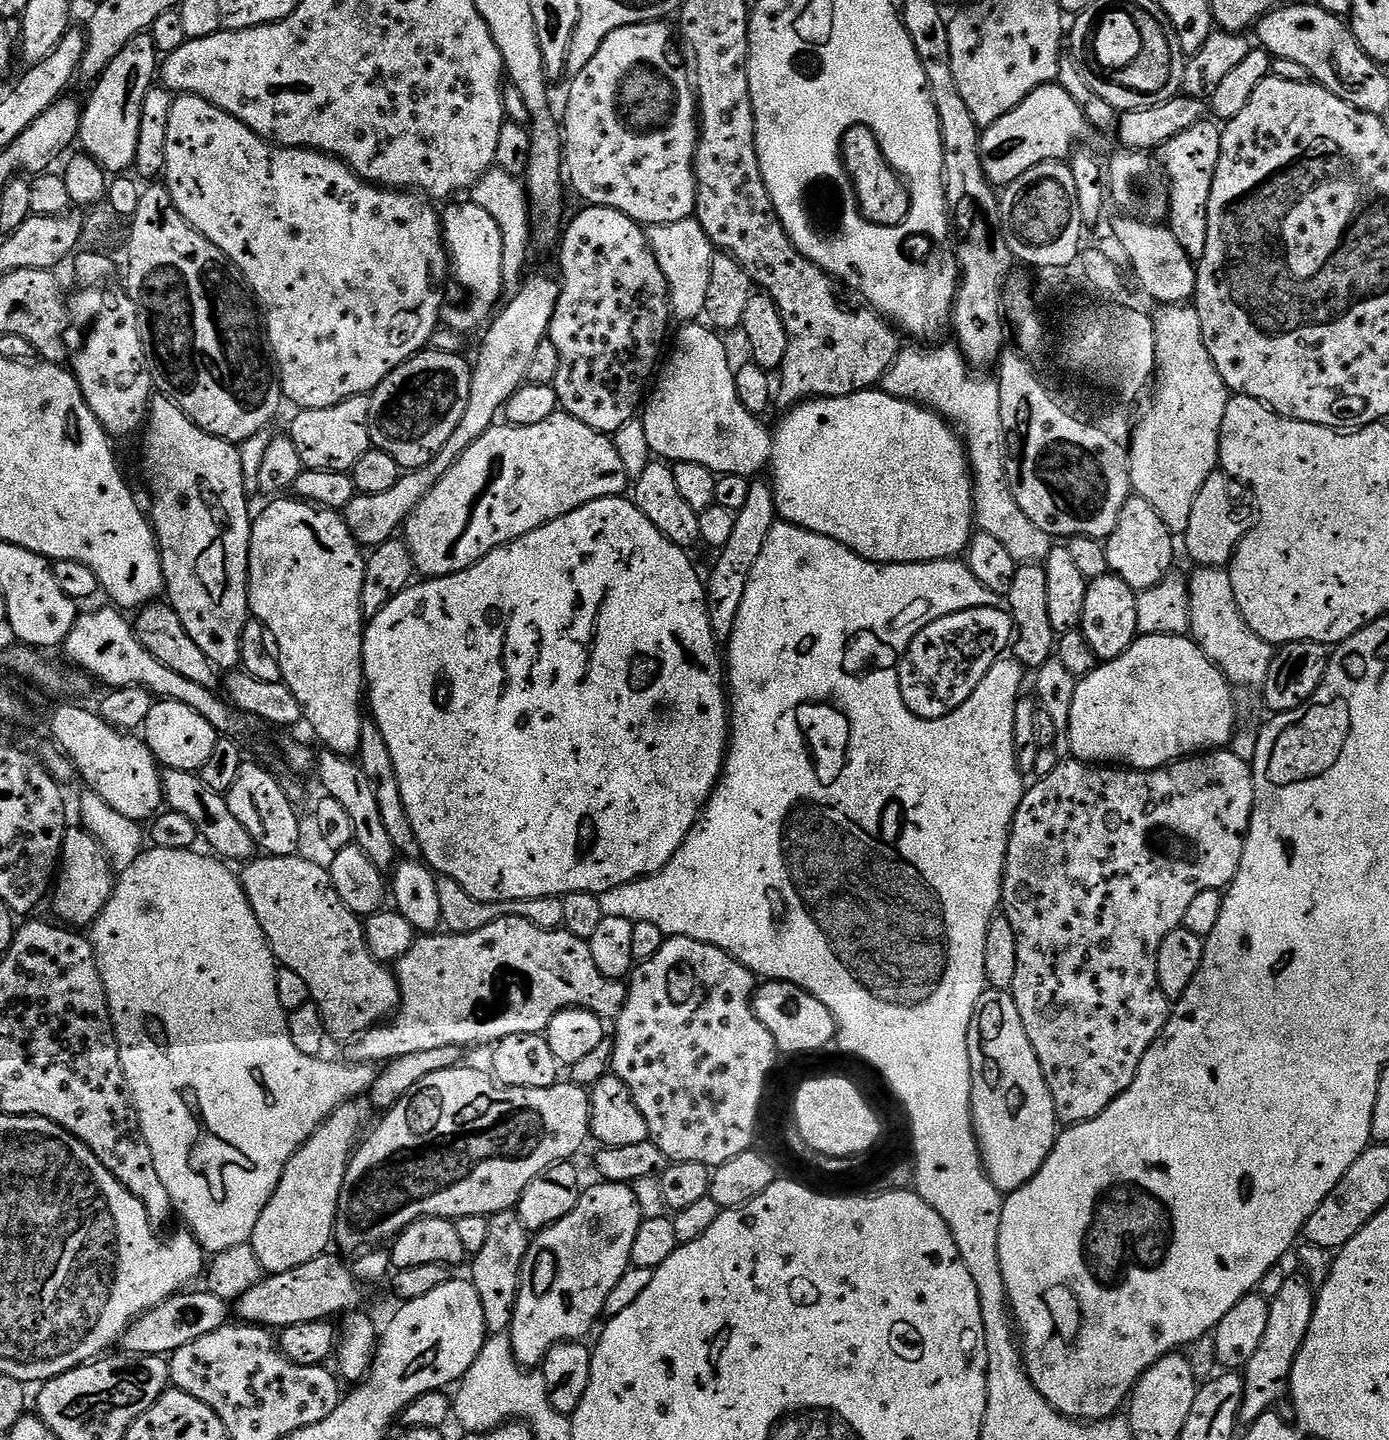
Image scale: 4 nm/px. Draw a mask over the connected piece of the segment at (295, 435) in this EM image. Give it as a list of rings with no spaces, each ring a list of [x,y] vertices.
[[[367,395],[351,396],[334,406],[301,408],[292,420],[290,435],[298,446],[298,458],[310,470],[334,470],[351,473],[352,467],[372,448],[370,438],[370,399]]]

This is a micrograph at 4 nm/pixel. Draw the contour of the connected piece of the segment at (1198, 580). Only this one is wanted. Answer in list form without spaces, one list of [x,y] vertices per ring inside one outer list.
[[[1197,567],[1195,571],[1196,573],[1188,576],[1191,639],[1204,651],[1206,658],[1220,668],[1229,684],[1237,689],[1259,689],[1270,670],[1274,655],[1273,645],[1249,630],[1248,623],[1238,610],[1234,586],[1230,586],[1230,578],[1224,568]]]

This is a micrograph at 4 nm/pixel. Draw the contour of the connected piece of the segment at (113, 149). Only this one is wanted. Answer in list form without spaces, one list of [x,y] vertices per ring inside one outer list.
[[[151,35],[135,36],[122,54],[106,66],[106,70],[95,81],[88,104],[83,105],[80,117],[78,144],[87,155],[93,156],[100,167],[109,174],[124,174],[134,165],[134,150],[138,150],[139,118],[142,117],[143,99],[152,89],[158,76],[158,53]]]

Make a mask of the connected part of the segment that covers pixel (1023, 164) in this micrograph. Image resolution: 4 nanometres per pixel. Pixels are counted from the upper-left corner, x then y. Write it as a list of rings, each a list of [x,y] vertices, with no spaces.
[[[1059,82],[1043,84],[1034,89],[1013,112],[1002,114],[998,122],[983,129],[980,137],[982,170],[992,185],[1007,186],[1034,166],[1051,160],[1067,161],[1079,145],[1076,143],[1086,139],[1088,132],[1088,119],[1063,86]]]

